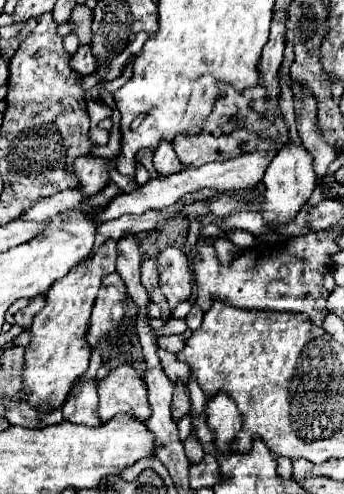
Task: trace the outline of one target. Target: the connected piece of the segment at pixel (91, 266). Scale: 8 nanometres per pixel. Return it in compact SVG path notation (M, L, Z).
M115 241L103 243L93 259L85 259L77 267L73 267L59 283L47 291L47 305L35 315L33 325L29 329L31 343L25 349L25 367L23 367L23 387L19 391L19 399L27 401L33 409L51 413L61 409L73 383L89 369L91 347L87 345L87 329L91 309L101 285L103 275L115 271L117 247Z

